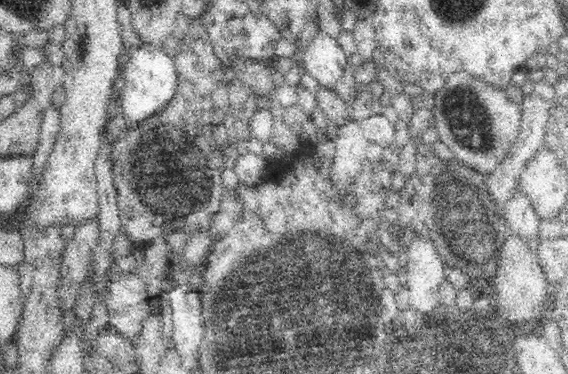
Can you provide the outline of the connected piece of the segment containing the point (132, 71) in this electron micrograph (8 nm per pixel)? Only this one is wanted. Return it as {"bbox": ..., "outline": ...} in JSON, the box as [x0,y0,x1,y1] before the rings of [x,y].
{"bbox":[120,44,177,129],"outline":[[[142,44],[129,56],[129,61],[120,73],[122,91],[120,104],[126,120],[126,129],[136,129],[138,123],[154,117],[170,103],[177,90],[177,73],[173,55],[164,52],[162,46]]]}

